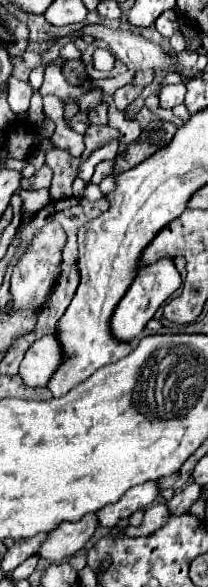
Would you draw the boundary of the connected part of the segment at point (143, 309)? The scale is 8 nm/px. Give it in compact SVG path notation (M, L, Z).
M161 258L157 262L151 262L151 264L145 264L133 284L131 284L131 290L127 290L123 302L117 306L117 312L113 312L113 318L111 318L111 330L115 334L115 338L119 340L133 340L135 336L141 334L141 330L145 328L145 324L153 318L153 314L157 312L157 308L181 286L181 276L173 264L171 258Z

